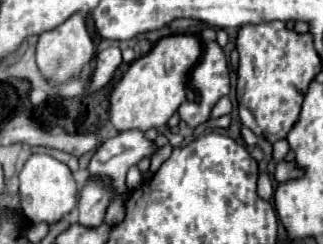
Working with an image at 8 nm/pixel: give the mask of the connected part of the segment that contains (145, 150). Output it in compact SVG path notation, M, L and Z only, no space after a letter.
M137 129L123 131L113 139L107 139L91 157L87 167L91 179L107 179L113 193L127 193L125 175L131 165L137 165L143 157L151 157L157 149L153 141L145 139L145 135Z

